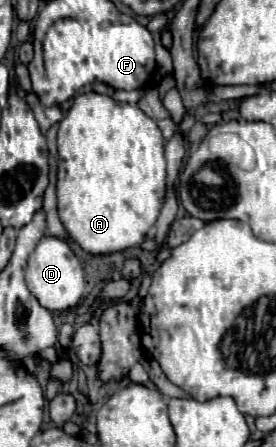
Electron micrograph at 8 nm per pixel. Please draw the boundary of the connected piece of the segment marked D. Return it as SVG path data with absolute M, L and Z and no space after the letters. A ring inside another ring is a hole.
M46 235L36 245L32 255L28 257L26 285L28 285L30 293L40 301L42 307L46 307L48 311L64 311L64 309L78 305L78 301L82 299L82 293L84 293L86 281L84 281L82 265L78 261L78 257L74 255L74 251L64 241L52 237L52 235Z

